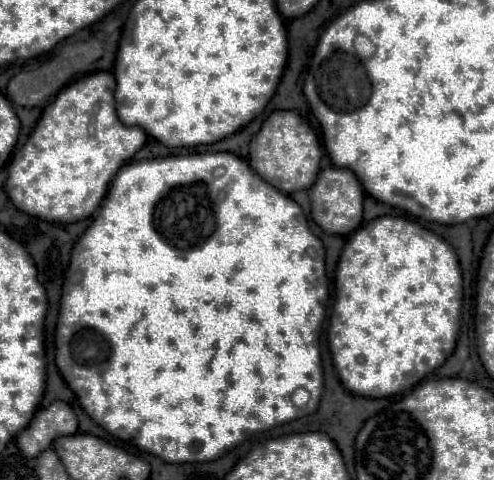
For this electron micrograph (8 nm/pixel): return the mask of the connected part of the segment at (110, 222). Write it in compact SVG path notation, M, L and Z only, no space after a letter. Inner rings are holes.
M229 152L216 153L191 153L191 155L173 155L173 157L159 157L159 159L145 159L139 163L129 163L123 165L117 173L117 177L113 179L109 193L97 213L97 217L93 219L93 223L85 229L85 233L79 237L79 241L75 243L73 251L71 251L71 263L65 275L63 291L61 295L61 311L59 311L59 319L57 319L57 331L55 331L55 363L59 367L59 373L63 375L65 383L73 389L73 393L77 395L81 407L87 411L87 415L97 421L105 431L115 435L119 440L126 443L133 443L139 449L153 453L157 457L161 457L167 463L195 463L195 461L213 461L219 459L225 451L229 451L231 447L235 447L245 433L259 433L259 431L267 431L275 425L281 423L289 423L297 417L314 413L321 399L321 391L323 391L323 371L321 371L321 355L319 350L319 333L323 317L325 317L325 301L327 301L327 277L325 277L325 249L323 243L309 231L305 215L301 211L301 207L287 197L285 193L277 191L273 185L265 183L257 173L251 171L251 167L243 161L243 158ZM299 397L309 397L307 407L305 409L296 409L296 403Z

